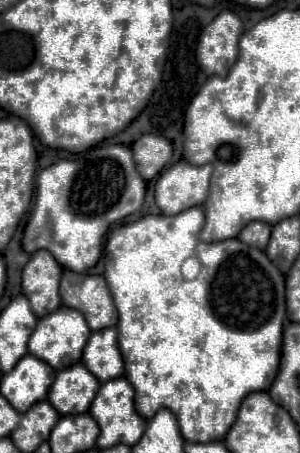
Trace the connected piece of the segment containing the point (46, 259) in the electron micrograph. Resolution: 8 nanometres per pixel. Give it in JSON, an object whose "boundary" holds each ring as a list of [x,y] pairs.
{"boundary":[[[38,250],[30,262],[24,266],[22,270],[22,292],[28,296],[30,306],[34,310],[36,316],[46,316],[52,314],[54,310],[60,308],[60,294],[58,294],[58,286],[60,286],[60,276],[62,276],[62,266],[54,260],[54,256],[48,250]]]}

